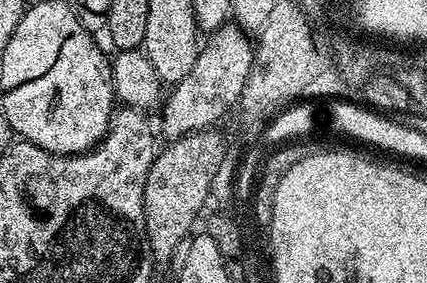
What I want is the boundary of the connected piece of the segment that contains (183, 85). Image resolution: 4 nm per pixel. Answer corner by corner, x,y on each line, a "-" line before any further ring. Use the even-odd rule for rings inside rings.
226,25
220,27
218,31
212,32
204,40
195,65
191,65
191,73
187,73
187,77
183,77
183,81
172,84
170,91
173,92
170,95
168,92
167,98
160,108
161,131
166,135
165,139
172,141
217,125
217,122
224,117
225,110
228,107
230,110
236,104
240,94
243,93
244,82
247,81
248,73
251,72
253,52
254,44
251,42
250,36
240,26

